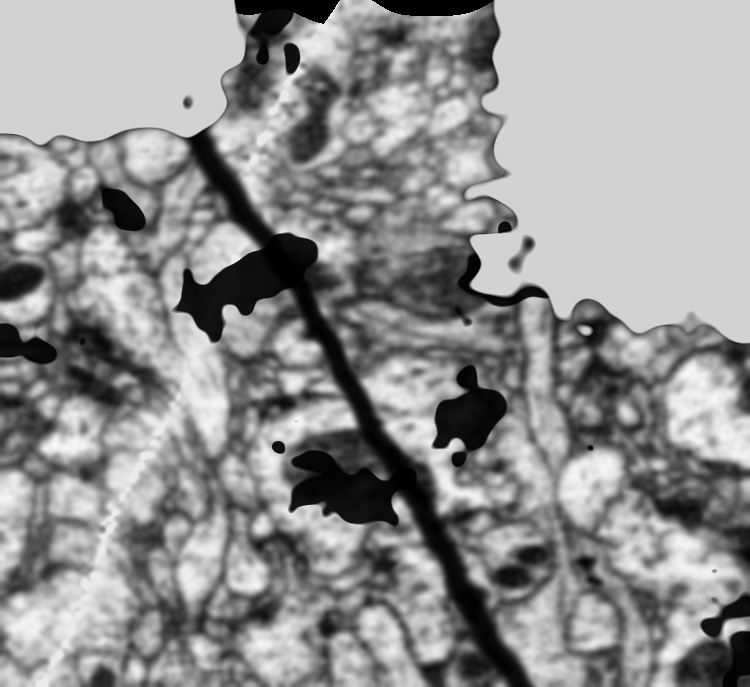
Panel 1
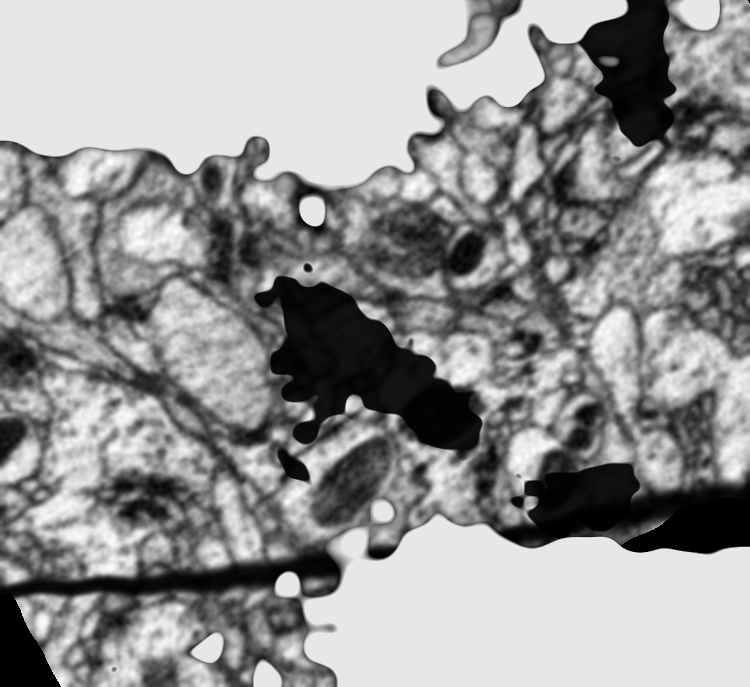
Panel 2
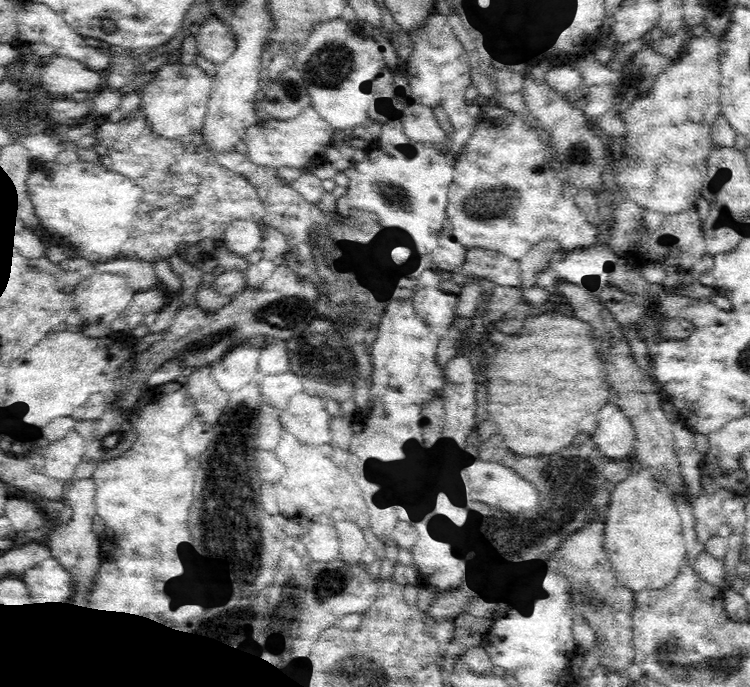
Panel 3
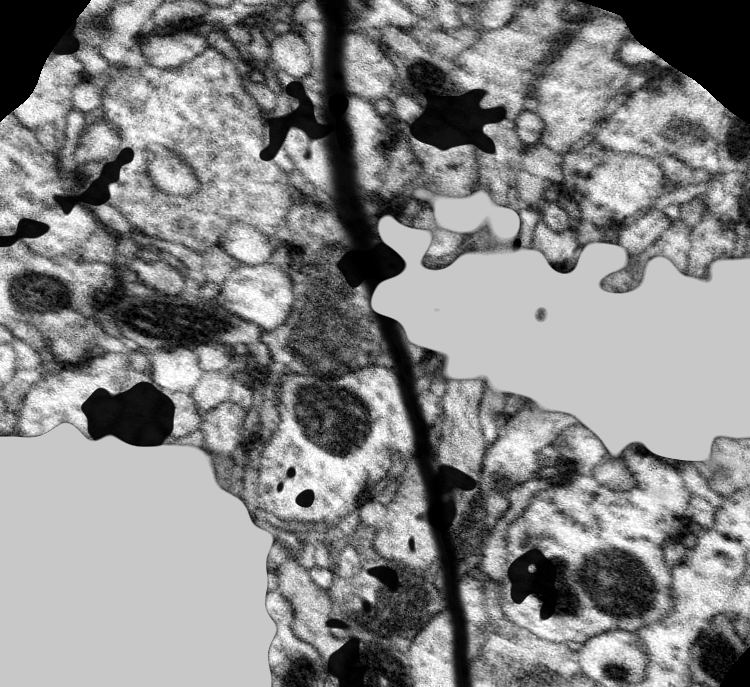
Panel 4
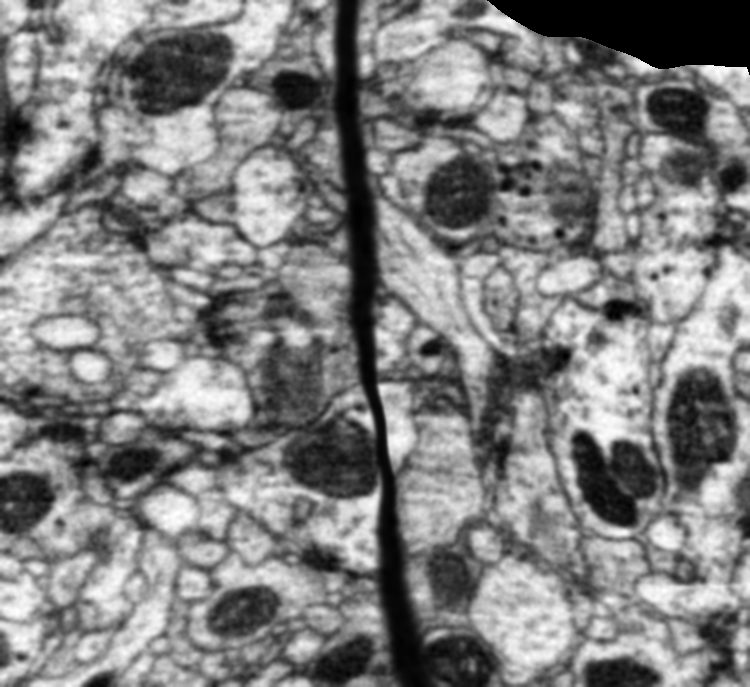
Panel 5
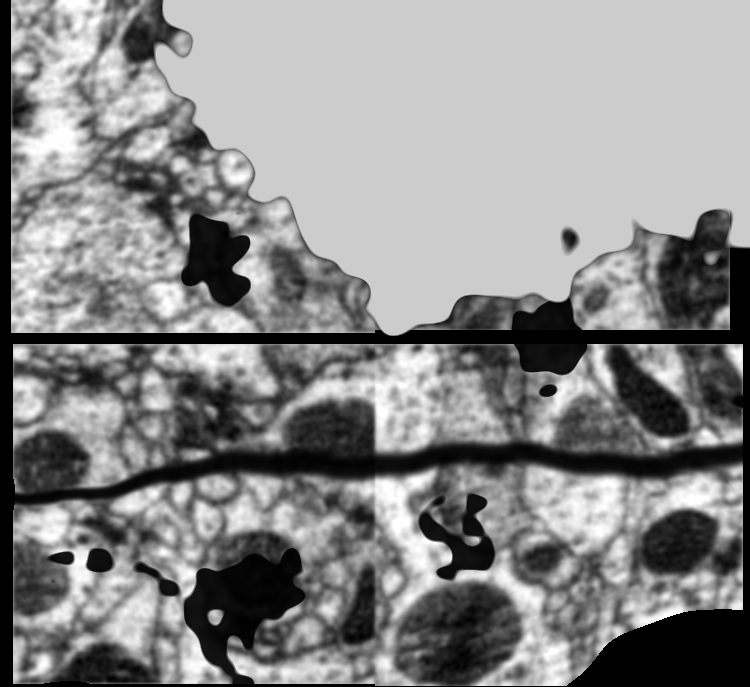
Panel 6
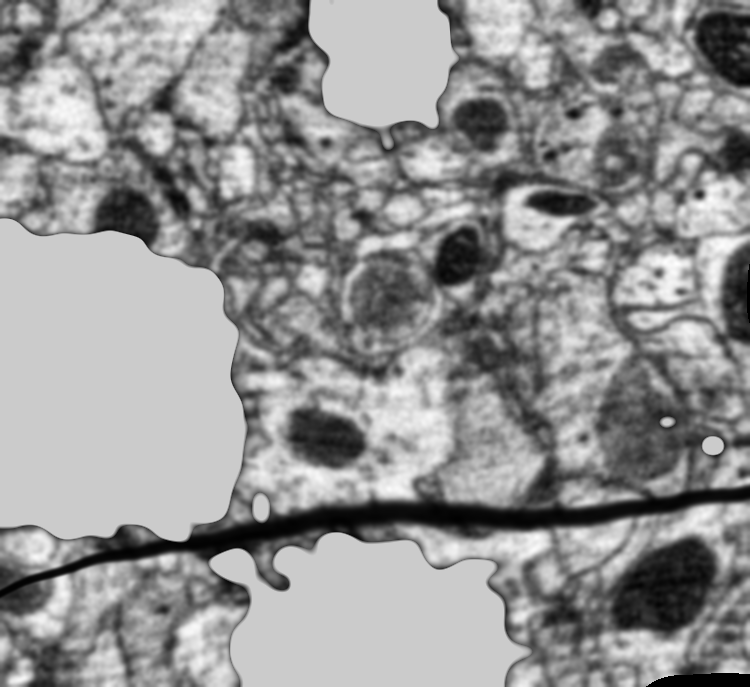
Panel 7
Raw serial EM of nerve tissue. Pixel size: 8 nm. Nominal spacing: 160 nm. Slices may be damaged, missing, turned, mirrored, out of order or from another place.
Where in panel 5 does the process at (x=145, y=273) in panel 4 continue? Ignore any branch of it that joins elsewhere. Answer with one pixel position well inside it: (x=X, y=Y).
(x=123, y=427)

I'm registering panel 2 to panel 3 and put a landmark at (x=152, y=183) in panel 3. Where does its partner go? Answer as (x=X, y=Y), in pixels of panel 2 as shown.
(x=649, y=266)

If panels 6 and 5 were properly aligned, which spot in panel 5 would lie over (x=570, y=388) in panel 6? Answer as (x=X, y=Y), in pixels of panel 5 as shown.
(x=544, y=461)

